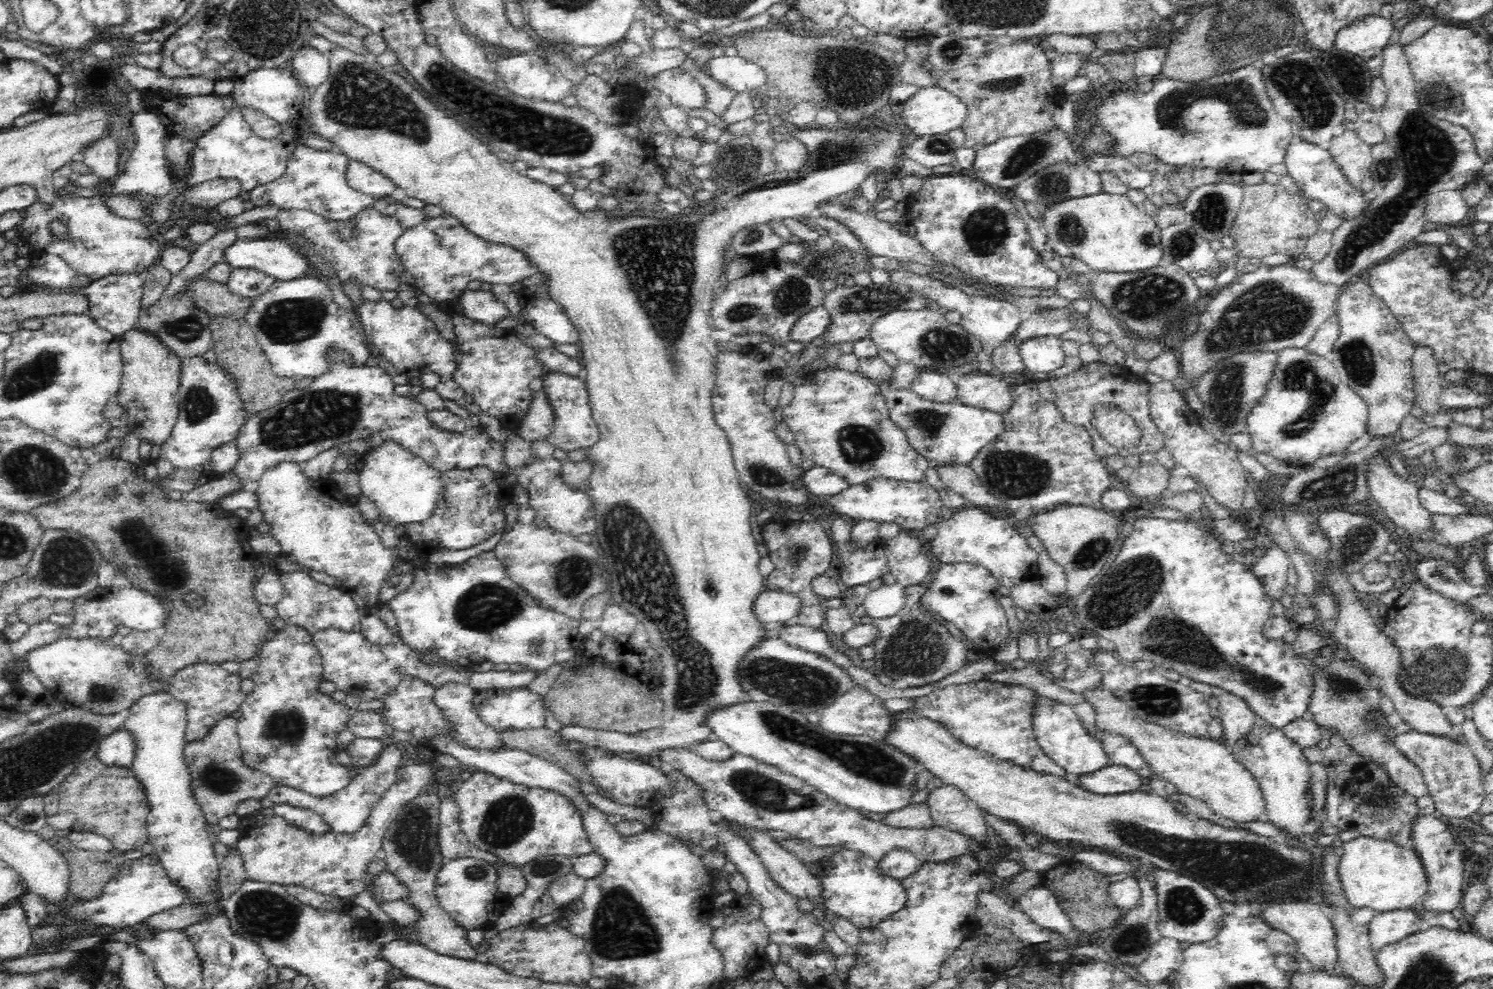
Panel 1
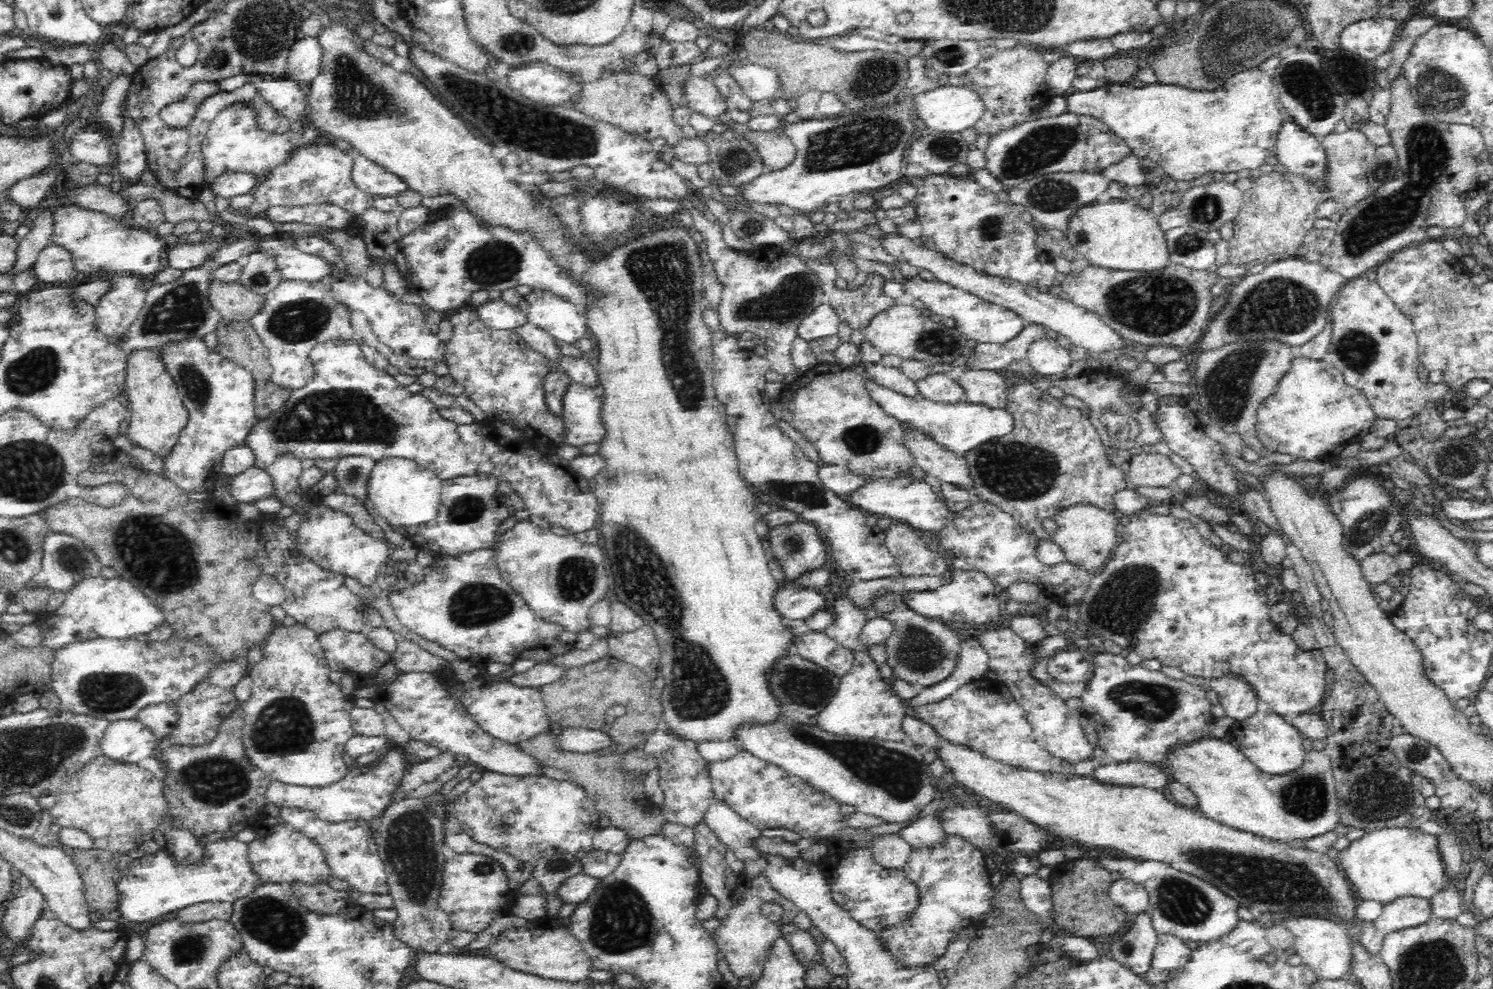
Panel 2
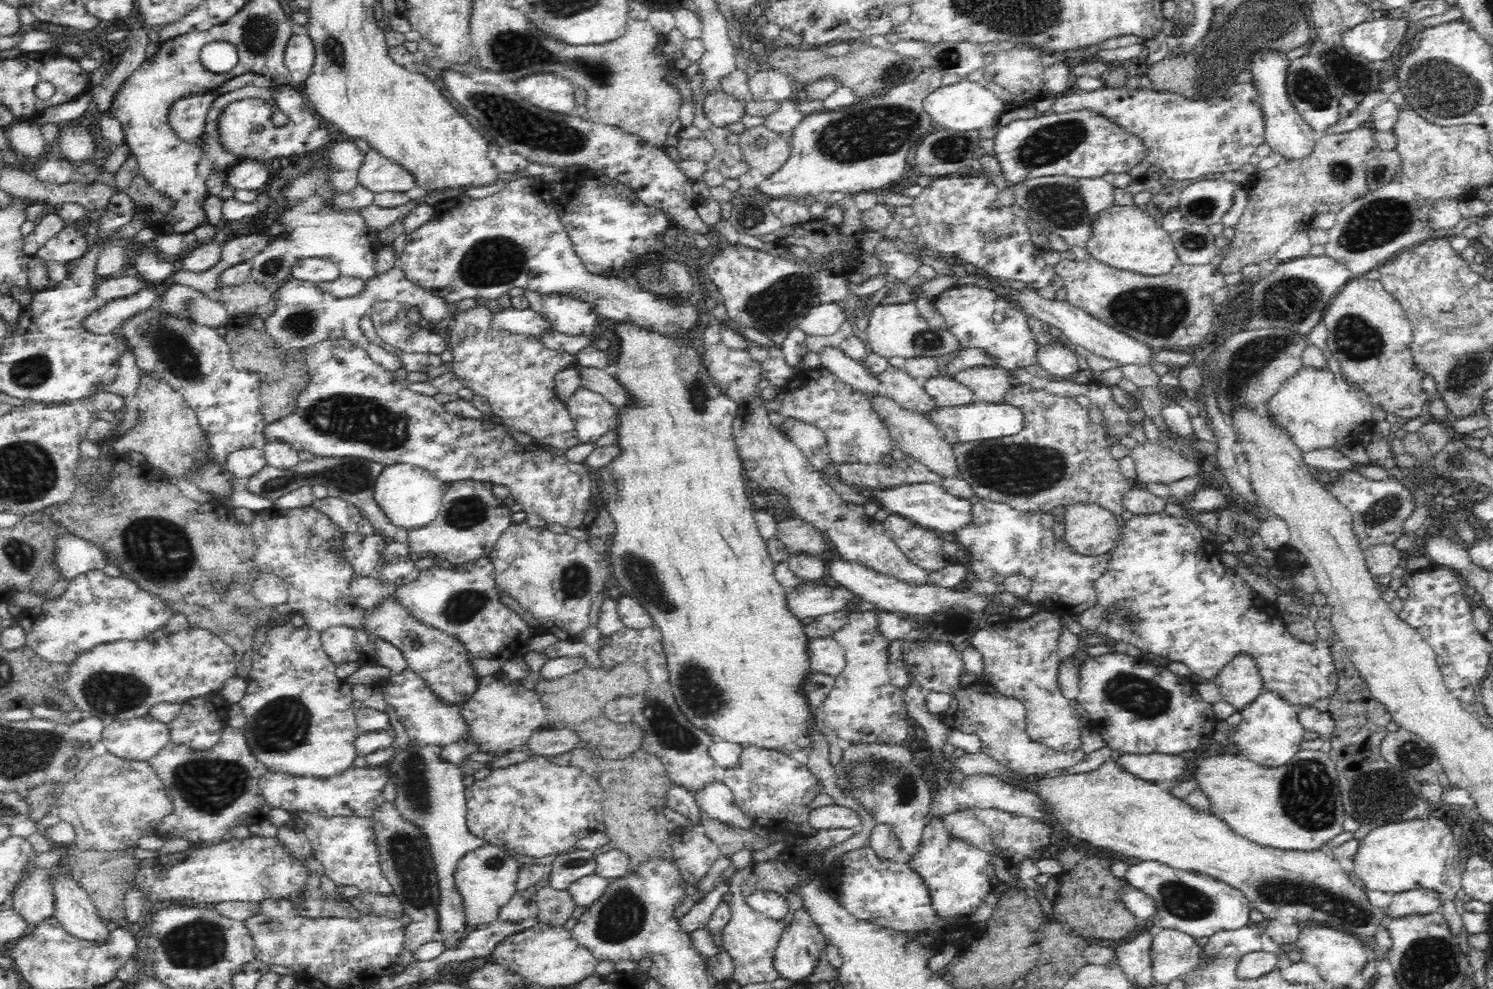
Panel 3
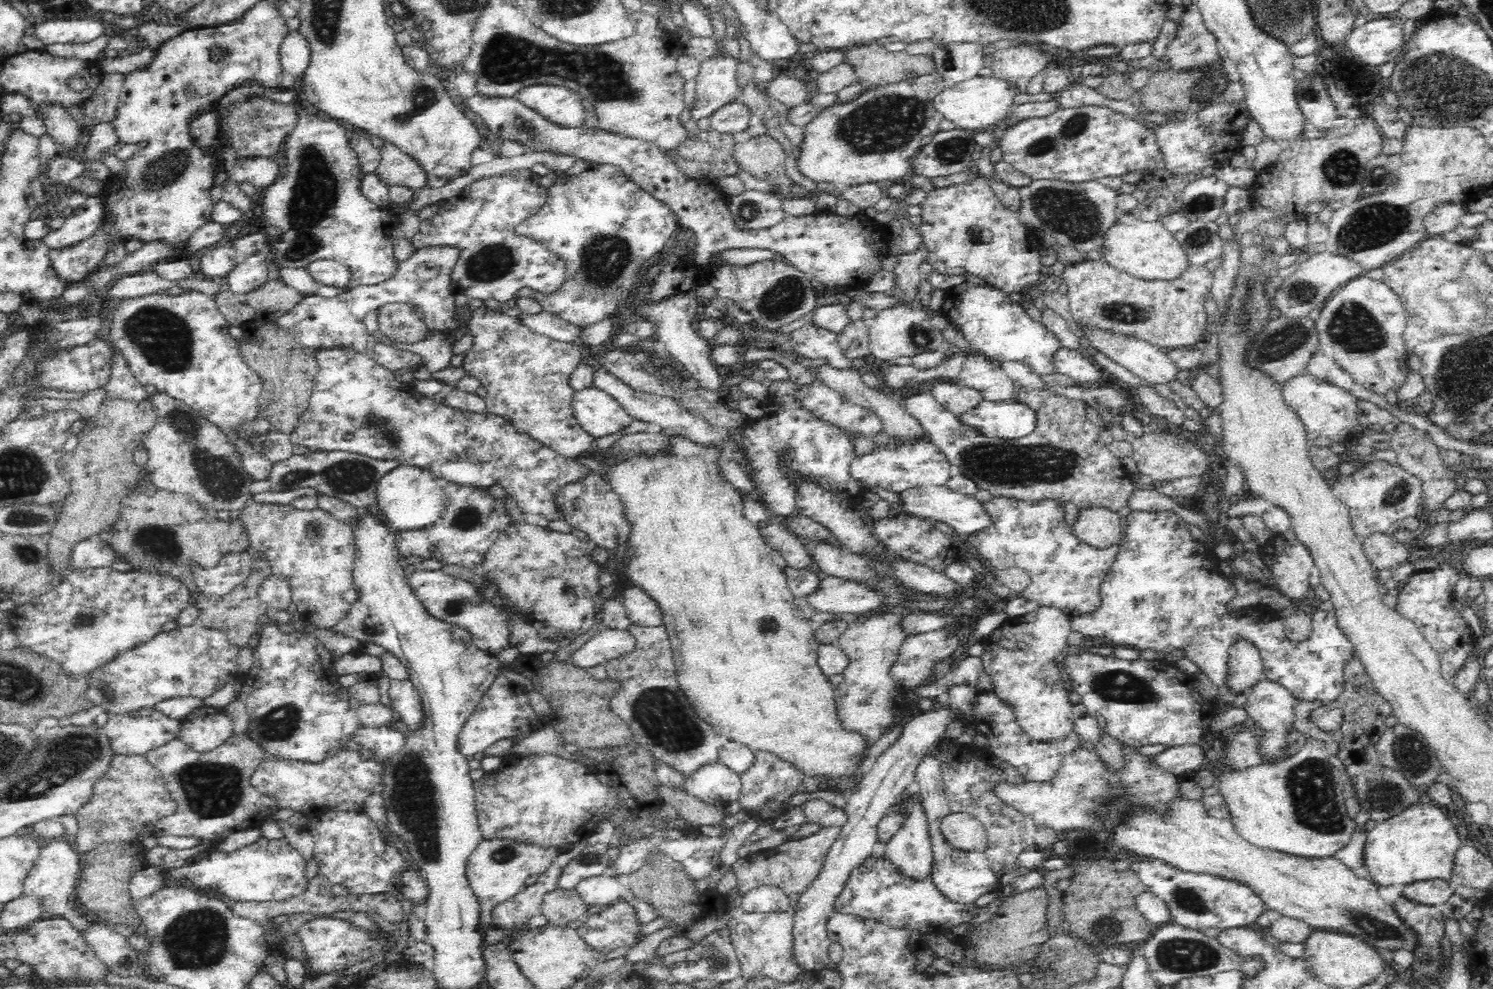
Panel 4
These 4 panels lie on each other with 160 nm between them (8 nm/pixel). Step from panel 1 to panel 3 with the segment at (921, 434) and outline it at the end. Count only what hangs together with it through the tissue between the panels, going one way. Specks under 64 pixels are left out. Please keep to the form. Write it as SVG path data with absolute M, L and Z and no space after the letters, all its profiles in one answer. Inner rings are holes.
M824 346L820 350L821 368L832 372L845 384L860 393L880 394L882 387L878 377L871 376L862 361L854 361L840 352L836 346ZM978 402L952 408L938 408L930 417L933 424L942 430L952 444L954 441L989 440L1021 434L1026 427L1026 416L1020 407L1007 404L986 404Z

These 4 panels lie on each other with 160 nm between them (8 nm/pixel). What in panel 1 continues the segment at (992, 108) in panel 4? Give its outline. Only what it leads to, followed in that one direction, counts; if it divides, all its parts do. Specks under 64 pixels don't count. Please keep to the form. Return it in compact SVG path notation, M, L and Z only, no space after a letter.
M922 87L904 103L899 115L916 136L937 135L960 128L966 122L968 105L945 88Z

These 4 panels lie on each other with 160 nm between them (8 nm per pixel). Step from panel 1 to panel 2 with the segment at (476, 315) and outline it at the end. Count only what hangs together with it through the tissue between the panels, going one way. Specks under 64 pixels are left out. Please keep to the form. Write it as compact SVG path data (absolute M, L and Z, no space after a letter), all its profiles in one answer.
M502 298L486 301L477 307L482 320L492 329L514 330L518 326L526 326L528 313L520 310L517 306L512 306L504 302Z

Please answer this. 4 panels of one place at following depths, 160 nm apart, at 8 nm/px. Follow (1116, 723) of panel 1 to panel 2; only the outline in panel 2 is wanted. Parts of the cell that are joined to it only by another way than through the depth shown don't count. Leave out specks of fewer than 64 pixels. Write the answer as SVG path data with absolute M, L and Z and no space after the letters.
M1206 737L1192 744L1174 746L1168 750L1163 761L1172 780L1186 785L1198 797L1198 810L1212 820L1218 821L1226 827L1254 834L1274 841L1274 843L1290 846L1299 845L1302 840L1312 840L1334 831L1340 823L1337 780L1334 778L1330 757L1323 751L1312 749L1306 752L1304 760L1298 768L1285 773L1266 773L1258 769L1242 751L1230 744L1225 738L1214 739Z

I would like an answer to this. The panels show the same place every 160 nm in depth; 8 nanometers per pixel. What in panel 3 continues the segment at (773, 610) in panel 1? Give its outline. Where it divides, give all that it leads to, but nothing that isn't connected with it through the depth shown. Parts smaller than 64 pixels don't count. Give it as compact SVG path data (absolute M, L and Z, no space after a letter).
M807 582L789 592L786 596L788 608L799 619L819 617L840 610L846 606L860 604L862 600L845 586L822 585L820 582Z

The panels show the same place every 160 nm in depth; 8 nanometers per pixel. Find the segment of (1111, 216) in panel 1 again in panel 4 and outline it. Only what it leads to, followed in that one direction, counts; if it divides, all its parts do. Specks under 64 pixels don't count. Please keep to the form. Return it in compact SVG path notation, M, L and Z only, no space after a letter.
M1124 214L1118 218L1118 222L1106 232L1104 248L1101 251L1101 258L1110 266L1127 272L1132 276L1144 280L1176 280L1188 269L1190 262L1188 253L1176 240L1176 237L1164 225L1163 221L1144 222L1132 214Z

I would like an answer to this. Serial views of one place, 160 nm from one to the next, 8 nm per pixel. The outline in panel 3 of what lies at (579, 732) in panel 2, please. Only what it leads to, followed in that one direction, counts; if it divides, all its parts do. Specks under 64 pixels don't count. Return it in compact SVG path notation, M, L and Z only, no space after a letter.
M550 727L532 732L522 748L528 754L548 758L557 757L558 754L564 754L576 746L579 746L579 738L573 730Z

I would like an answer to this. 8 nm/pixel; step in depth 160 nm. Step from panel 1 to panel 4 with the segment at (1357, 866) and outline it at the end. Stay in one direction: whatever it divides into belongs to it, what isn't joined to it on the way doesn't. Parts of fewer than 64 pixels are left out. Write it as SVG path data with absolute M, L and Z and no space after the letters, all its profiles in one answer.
M1419 800L1412 801L1394 816L1377 822L1370 830L1365 847L1365 866L1371 881L1384 887L1404 886L1432 878L1445 878L1450 882L1454 856L1462 845L1456 825L1438 805L1424 806Z

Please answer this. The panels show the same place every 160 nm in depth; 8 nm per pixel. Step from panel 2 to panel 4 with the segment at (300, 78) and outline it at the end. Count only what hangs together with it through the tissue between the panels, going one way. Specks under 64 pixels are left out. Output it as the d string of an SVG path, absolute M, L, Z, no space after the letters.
M299 30L289 32L282 41L279 50L282 68L298 80L302 78L305 68L311 59L311 50L307 40Z

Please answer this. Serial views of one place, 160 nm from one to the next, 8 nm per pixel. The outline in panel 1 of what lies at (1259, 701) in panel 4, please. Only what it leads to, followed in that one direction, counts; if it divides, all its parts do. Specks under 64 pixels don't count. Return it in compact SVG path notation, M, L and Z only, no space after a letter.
M1257 717L1250 730L1239 744L1234 746L1233 755L1260 781L1264 789L1264 799L1268 803L1268 822L1273 823L1278 829L1294 837L1294 841L1305 833L1306 824L1309 822L1309 796L1307 786L1310 780L1309 764L1304 756L1303 748L1296 741L1290 739L1283 729L1276 728L1262 717Z

